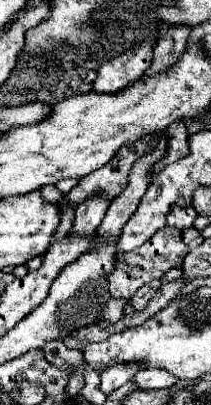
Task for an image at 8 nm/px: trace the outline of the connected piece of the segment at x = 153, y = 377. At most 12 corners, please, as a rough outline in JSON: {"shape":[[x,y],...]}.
{"shape":[[144,369],[134,377],[140,389],[166,389],[172,379],[166,369]]}

